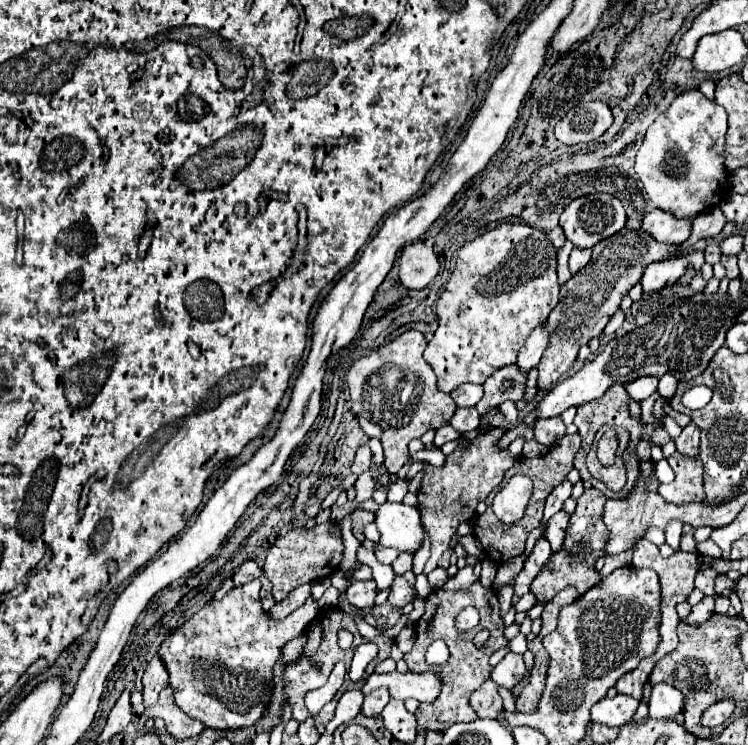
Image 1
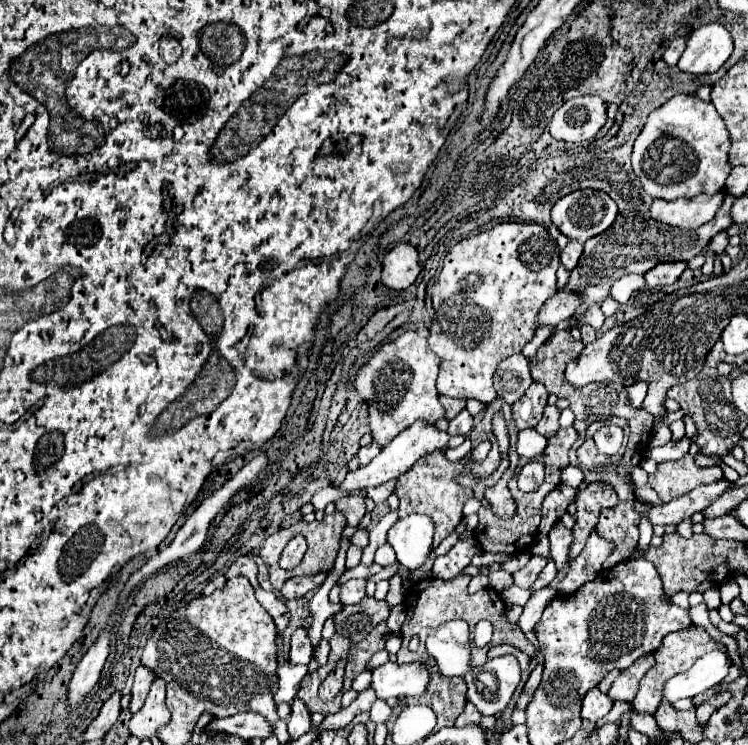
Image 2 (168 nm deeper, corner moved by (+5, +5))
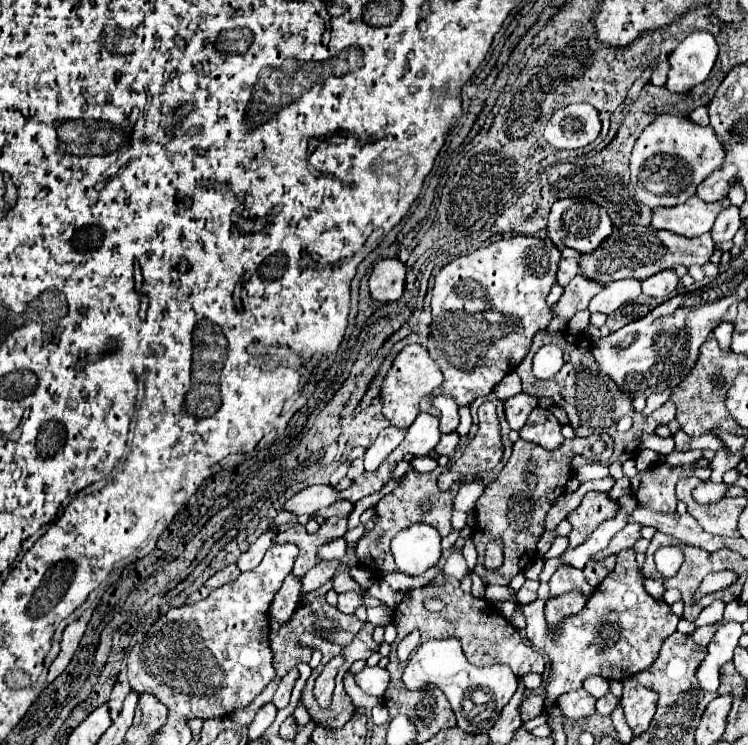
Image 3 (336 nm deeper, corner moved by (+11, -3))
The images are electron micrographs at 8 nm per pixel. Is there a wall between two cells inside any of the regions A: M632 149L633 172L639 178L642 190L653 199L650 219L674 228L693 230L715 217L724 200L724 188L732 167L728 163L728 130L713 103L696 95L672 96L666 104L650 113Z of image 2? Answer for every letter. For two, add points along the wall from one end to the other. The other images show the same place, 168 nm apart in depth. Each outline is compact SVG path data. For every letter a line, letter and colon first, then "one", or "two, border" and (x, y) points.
A: two, border (723, 191), (717, 191), (712, 195), (700, 194), (694, 198), (653, 199)

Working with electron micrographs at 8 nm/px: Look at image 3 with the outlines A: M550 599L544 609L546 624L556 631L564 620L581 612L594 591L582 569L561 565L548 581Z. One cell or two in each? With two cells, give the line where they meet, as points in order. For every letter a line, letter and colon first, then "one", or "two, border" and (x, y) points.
A: two, border (550, 599), (573, 590), (577, 590), (585, 599)

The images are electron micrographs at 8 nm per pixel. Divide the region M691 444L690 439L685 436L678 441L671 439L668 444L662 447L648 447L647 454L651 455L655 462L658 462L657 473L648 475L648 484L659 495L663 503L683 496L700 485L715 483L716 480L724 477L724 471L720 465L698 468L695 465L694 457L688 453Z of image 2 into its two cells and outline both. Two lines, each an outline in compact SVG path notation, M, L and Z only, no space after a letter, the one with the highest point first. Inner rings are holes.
M685 436L683 439L674 441L671 439L668 444L662 447L648 447L647 454L651 455L651 458L655 462L667 462L679 460L683 455L689 452L689 446L691 446L690 439Z
M687 453L679 460L658 463L657 473L648 475L648 484L667 503L700 485L715 483L724 477L723 472L720 465L698 468L694 457Z

